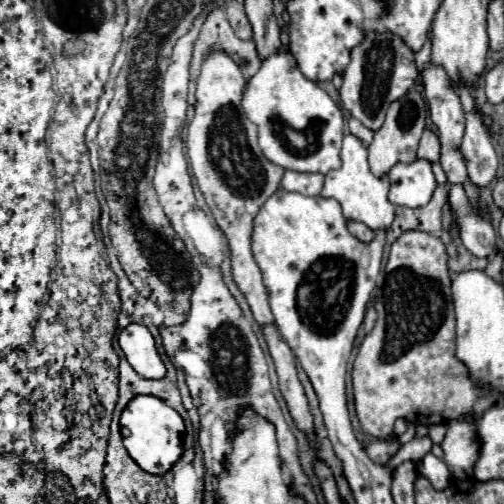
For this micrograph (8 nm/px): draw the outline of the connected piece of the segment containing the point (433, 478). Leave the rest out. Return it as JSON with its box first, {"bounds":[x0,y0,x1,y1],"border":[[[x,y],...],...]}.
{"bounds":[417,453,451,489],"border":[[[427,453],[427,455],[419,461],[417,471],[419,471],[423,477],[427,477],[435,489],[445,489],[445,487],[449,485],[451,473],[449,473],[447,465],[445,465],[441,459],[437,459],[433,453]]]}

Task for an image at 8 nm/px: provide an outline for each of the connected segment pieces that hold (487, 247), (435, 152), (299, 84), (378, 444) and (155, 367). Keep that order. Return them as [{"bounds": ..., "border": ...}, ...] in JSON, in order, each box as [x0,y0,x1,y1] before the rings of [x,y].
[{"bounds":[449,185,497,257],"border":[[[453,185],[449,191],[449,205],[453,209],[455,219],[459,221],[461,227],[461,241],[463,245],[475,255],[475,257],[491,257],[493,253],[497,253],[495,247],[495,229],[491,223],[479,219],[471,207],[469,207],[469,199],[463,191],[461,185]]]},{"bounds":[417,129,439,161],"border":[[[425,129],[423,137],[421,137],[421,143],[419,143],[419,151],[417,151],[417,157],[421,159],[427,159],[427,161],[439,161],[439,137],[437,133],[433,133],[431,129]]]},{"bounds":[243,47,343,175],"border":[[[281,47],[277,53],[269,55],[263,61],[261,69],[245,85],[243,109],[249,121],[257,125],[259,147],[271,163],[299,173],[323,173],[323,175],[329,173],[331,169],[341,167],[339,153],[341,153],[341,141],[343,141],[343,113],[339,105],[315,81],[309,81],[301,73],[297,59],[293,57],[291,51],[285,51]]]},{"bounds":[365,439,399,463],"border":[[[375,439],[365,451],[367,455],[375,461],[375,463],[387,463],[391,455],[395,455],[399,449],[399,443],[397,439]]]},{"bounds":[119,323,165,379],"border":[[[133,323],[119,333],[119,345],[131,367],[145,379],[161,379],[165,365],[157,353],[155,341],[145,325]]]}]

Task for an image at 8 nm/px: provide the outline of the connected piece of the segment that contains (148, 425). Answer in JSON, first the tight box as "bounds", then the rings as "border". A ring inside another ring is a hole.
{"bounds":[119,395,185,475],"border":[[[153,395],[133,397],[133,401],[129,401],[125,411],[121,413],[119,423],[127,453],[143,471],[153,475],[165,475],[173,467],[173,463],[177,463],[177,459],[181,457],[183,453],[181,433],[185,431],[185,423],[181,415],[175,409],[167,407],[161,399]]]}

